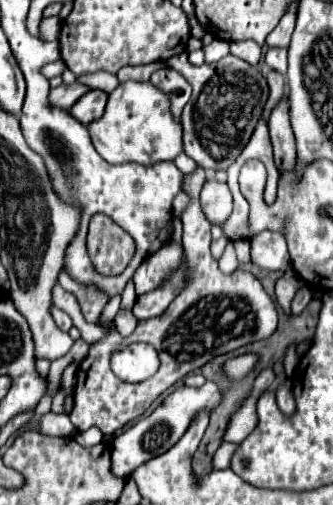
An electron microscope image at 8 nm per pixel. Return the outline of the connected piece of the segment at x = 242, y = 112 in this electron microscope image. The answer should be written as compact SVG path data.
M182 53L172 57L166 65L182 73L184 79L192 85L192 97L182 113L184 153L192 157L202 169L226 169L244 149L262 115L264 103L268 99L268 85L264 75L234 55L226 55L218 63L196 67L188 61L188 53Z

